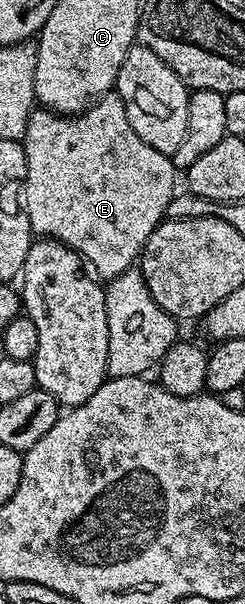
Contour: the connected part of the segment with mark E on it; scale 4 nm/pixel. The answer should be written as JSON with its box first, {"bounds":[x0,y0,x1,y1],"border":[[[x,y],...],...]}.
{"bounds":[22,92,178,280],"border":[[[109,92],[97,98],[95,103],[89,106],[84,113],[75,116],[65,116],[47,108],[34,109],[29,116],[28,127],[24,133],[22,145],[26,152],[24,207],[26,208],[26,216],[30,216],[33,235],[55,238],[57,242],[66,244],[70,249],[76,251],[91,269],[93,266],[97,270],[95,273],[101,279],[111,280],[118,277],[122,272],[133,269],[134,263],[139,259],[143,251],[146,240],[154,232],[154,228],[165,221],[168,205],[172,203],[173,198],[178,193],[178,187],[176,187],[178,171],[173,166],[169,155],[158,152],[158,148],[150,148],[150,144],[146,144],[146,140],[142,140],[142,136],[138,136],[138,132],[134,132],[134,128],[130,128],[130,120],[126,116],[126,104],[122,104],[119,94]]]}

